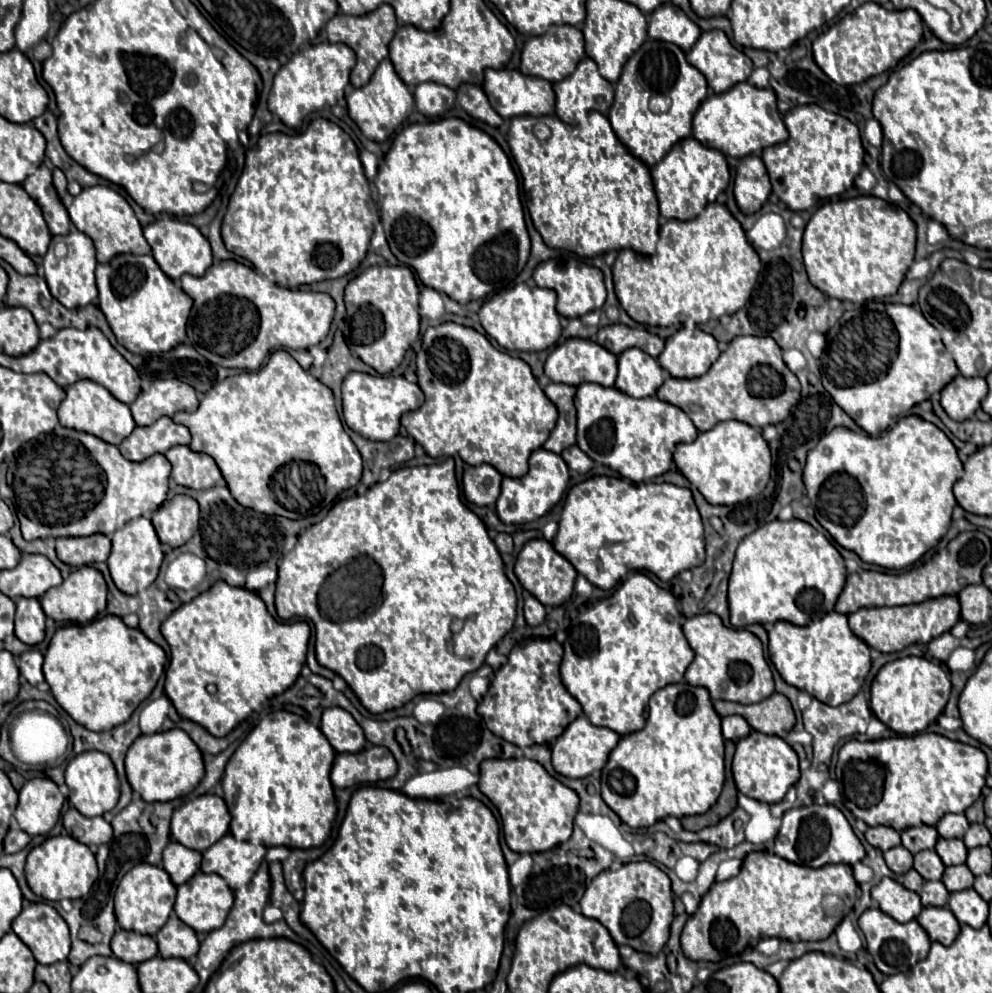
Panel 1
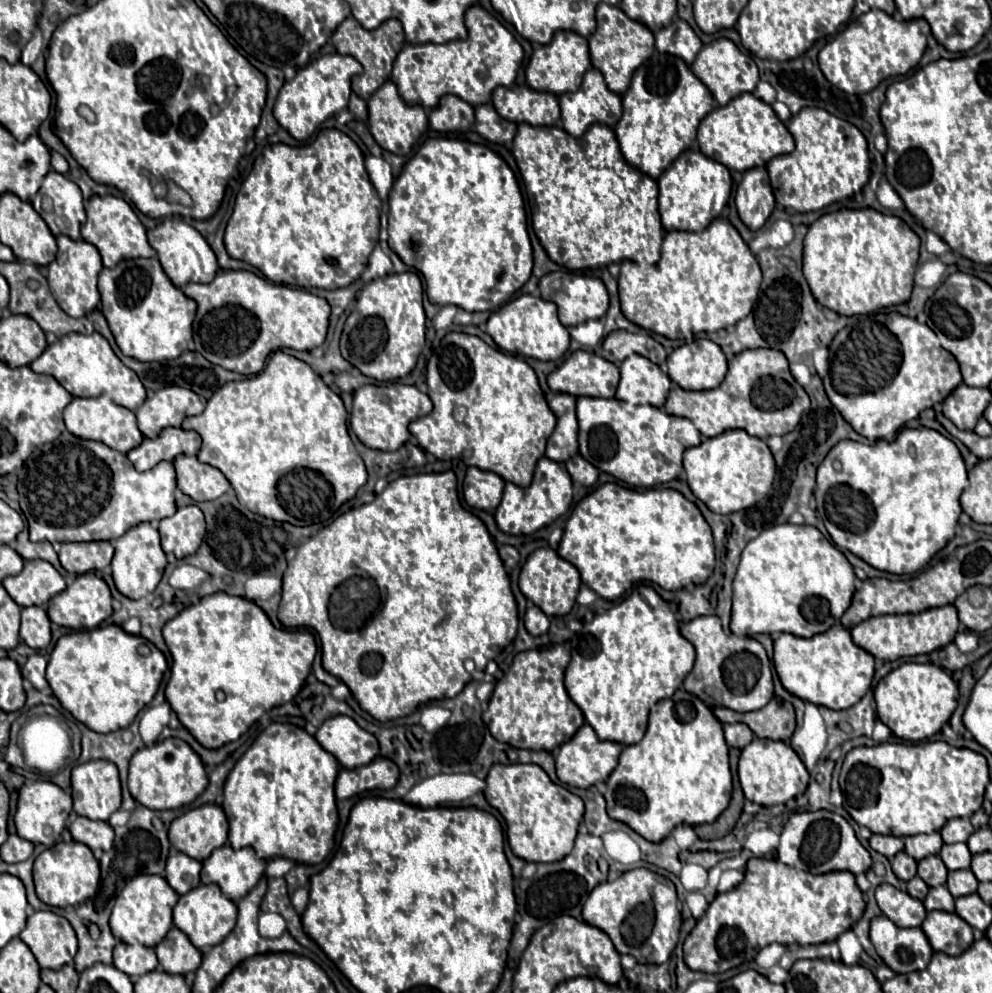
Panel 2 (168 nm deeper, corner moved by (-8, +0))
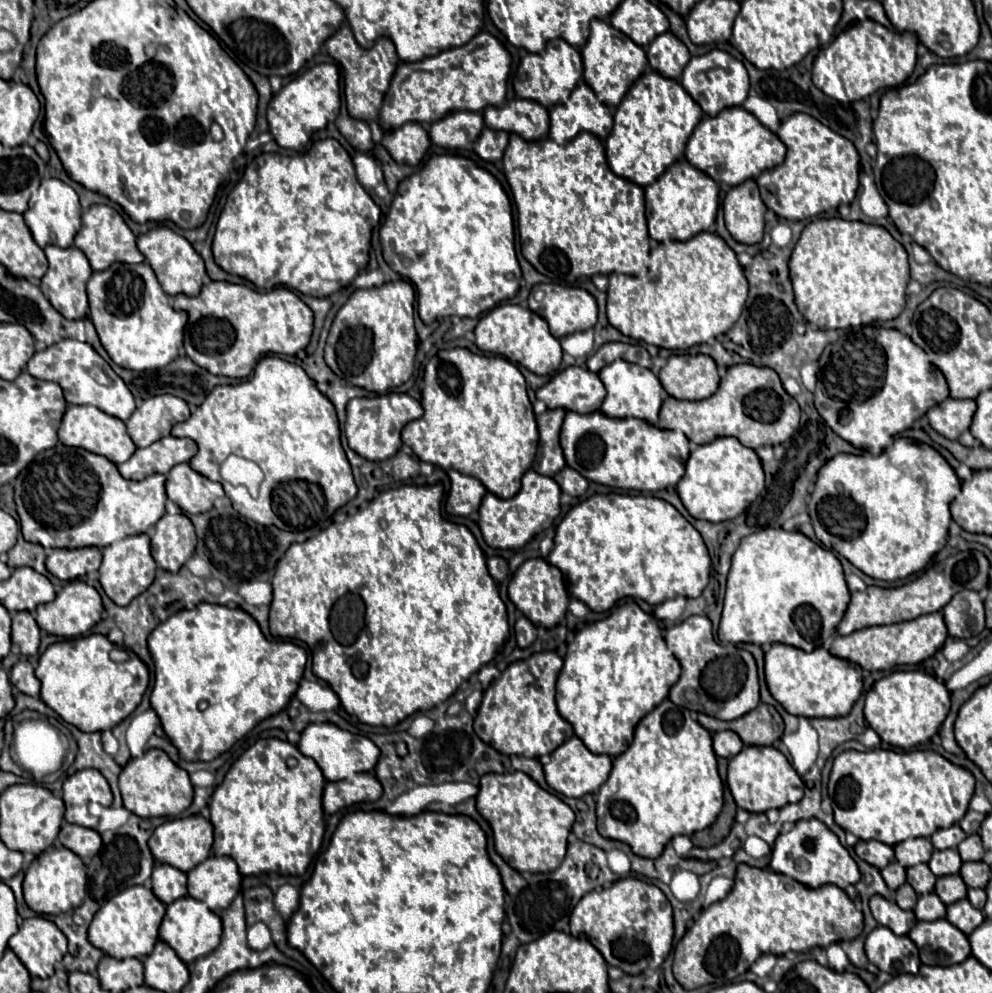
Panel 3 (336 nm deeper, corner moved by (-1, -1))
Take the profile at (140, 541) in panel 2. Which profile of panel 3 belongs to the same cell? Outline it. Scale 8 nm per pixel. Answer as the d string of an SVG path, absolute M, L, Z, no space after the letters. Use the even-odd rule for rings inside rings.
M139 534L139 536L127 536L123 538L119 544L111 544L107 548L101 550L103 552L103 562L99 568L99 582L105 590L105 594L117 604L117 606L125 606L129 604L135 596L143 594L153 578L155 578L155 570L157 564L151 556L151 548L149 548L149 536L147 534Z

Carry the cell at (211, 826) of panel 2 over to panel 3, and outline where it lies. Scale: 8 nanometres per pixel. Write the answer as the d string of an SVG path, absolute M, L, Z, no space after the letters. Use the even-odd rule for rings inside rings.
M187 816L187 818L167 820L161 826L157 826L153 830L153 836L149 838L149 848L155 856L155 860L159 860L163 864L171 864L181 872L189 872L201 860L205 860L211 852L211 844L213 844L213 826L203 816Z

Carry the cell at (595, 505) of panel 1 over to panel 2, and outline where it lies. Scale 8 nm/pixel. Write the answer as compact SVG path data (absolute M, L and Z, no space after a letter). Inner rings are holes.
M604 483L600 487L596 487L592 493L588 493L572 511L570 519L566 521L566 527L564 527L564 537L560 541L560 547L558 547L558 555L566 561L570 561L572 565L576 565L576 569L580 571L582 575L582 583L588 585L594 593L598 593L600 597L608 599L608 601L616 601L620 599L634 583L644 583L644 581L652 581L656 585L660 585L662 589L668 589L668 591L674 591L674 589L680 589L680 587L686 587L688 583L704 583L710 573L714 571L714 541L712 541L712 531L706 523L706 519L700 515L700 509L688 501L680 491L676 489L644 489L644 491L636 491L636 489L628 489L628 487L622 487L618 483Z

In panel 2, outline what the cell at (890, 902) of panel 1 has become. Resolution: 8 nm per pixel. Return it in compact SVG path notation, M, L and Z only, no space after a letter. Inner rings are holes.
M888 883L876 887L876 901L882 913L898 927L920 927L926 917L926 907L920 899L912 899L906 891L900 891Z

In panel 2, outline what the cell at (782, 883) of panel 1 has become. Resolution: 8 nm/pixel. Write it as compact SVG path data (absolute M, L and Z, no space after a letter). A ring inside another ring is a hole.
M752 857L746 865L744 881L726 893L718 893L716 899L706 909L706 913L698 919L696 927L686 937L684 961L694 971L724 973L732 967L752 961L756 953L770 943L810 945L810 943L834 941L840 933L844 933L862 917L864 907L866 903L862 891L858 889L856 879L850 871L830 871L824 875L812 875L796 867L788 867L778 859Z

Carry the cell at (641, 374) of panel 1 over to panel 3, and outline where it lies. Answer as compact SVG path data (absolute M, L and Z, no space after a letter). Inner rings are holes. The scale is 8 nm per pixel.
M615 360L613 364L607 364L601 372L599 378L607 390L607 396L603 400L601 412L609 418L639 418L649 424L657 424L659 408L663 402L663 386L659 378L649 370L641 368L637 364L625 362L625 360Z

